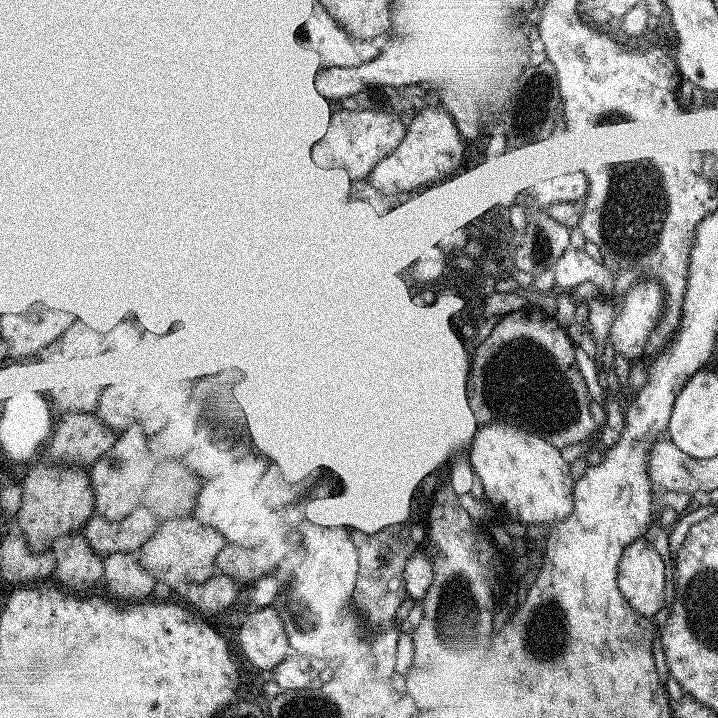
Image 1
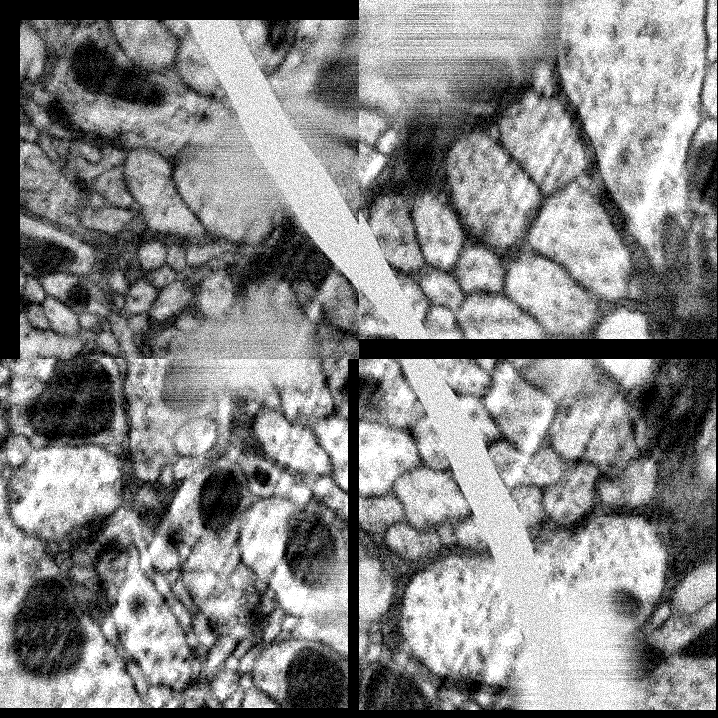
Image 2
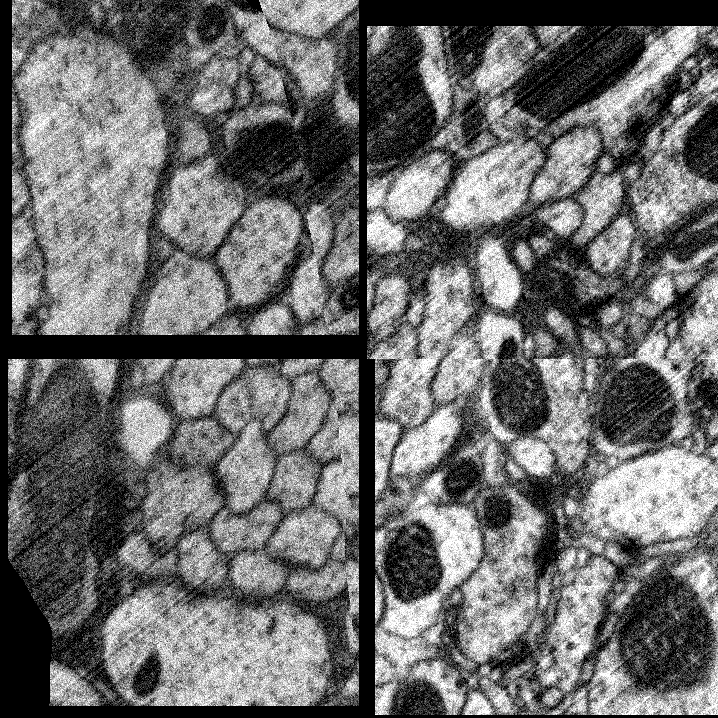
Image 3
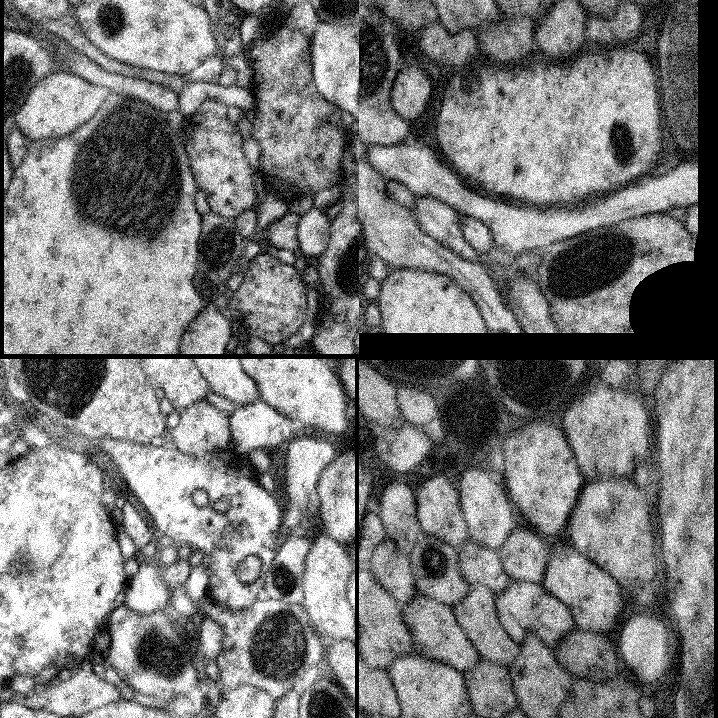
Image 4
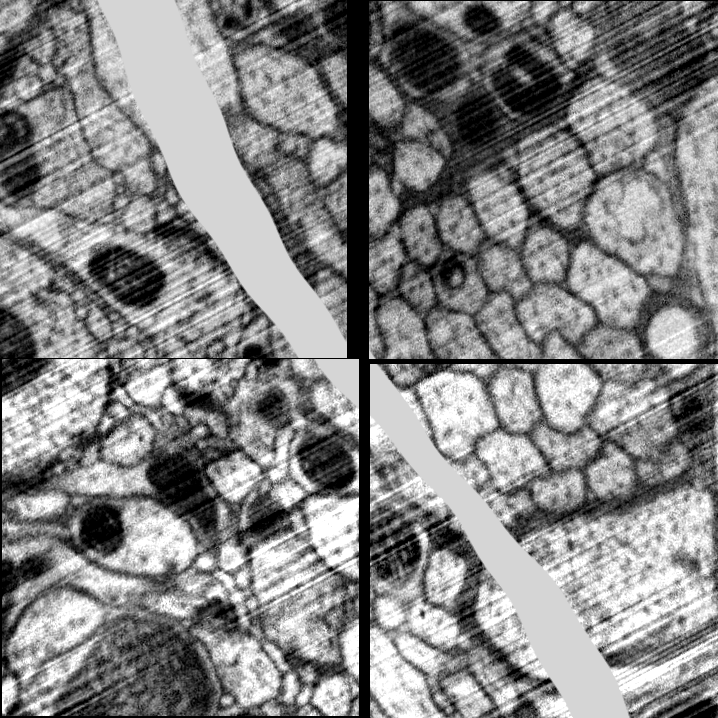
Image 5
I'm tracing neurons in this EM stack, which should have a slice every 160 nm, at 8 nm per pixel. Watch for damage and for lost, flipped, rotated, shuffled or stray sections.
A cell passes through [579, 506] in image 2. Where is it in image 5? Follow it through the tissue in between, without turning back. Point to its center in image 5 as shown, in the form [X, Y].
[611, 476]

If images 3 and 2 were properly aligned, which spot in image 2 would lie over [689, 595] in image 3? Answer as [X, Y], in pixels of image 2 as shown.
[21, 598]

